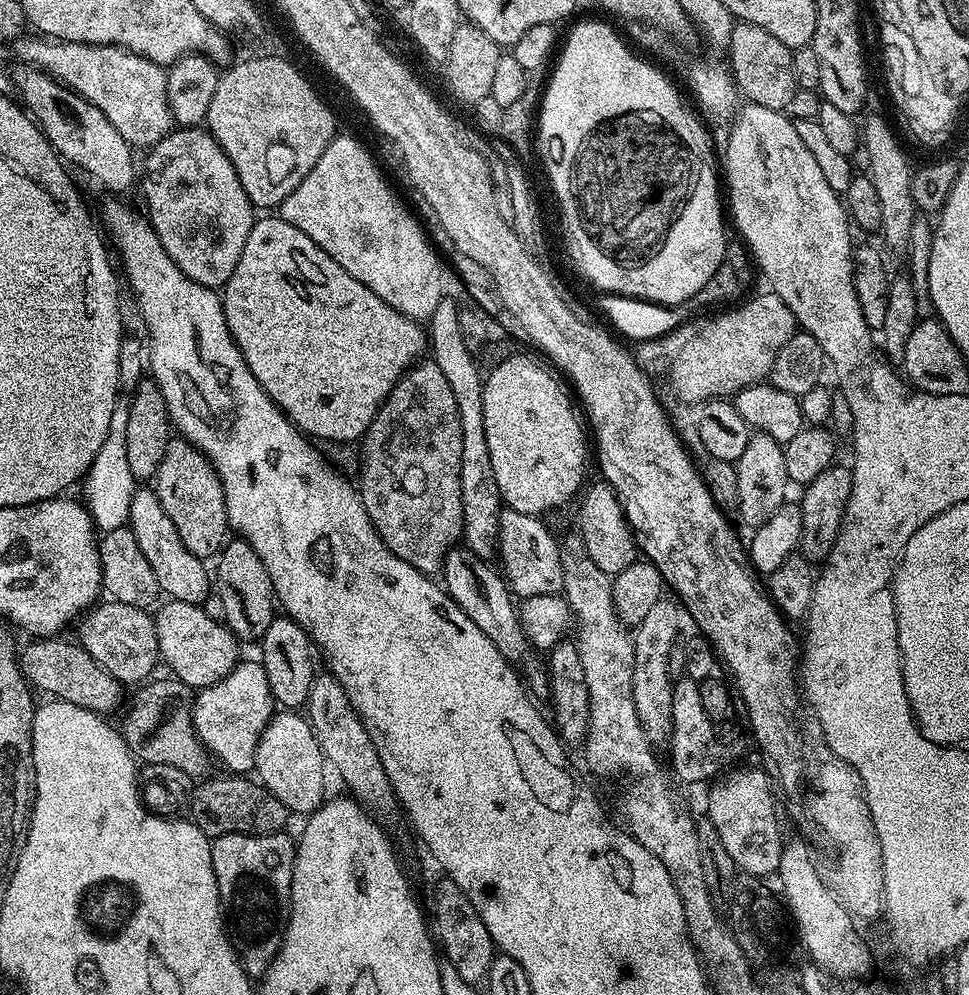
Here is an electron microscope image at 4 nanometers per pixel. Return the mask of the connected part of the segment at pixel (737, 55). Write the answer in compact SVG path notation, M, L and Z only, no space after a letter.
M737 22L730 34L726 55L728 55L729 62L732 63L730 73L739 95L747 103L766 106L766 110L778 110L779 112L787 110L791 99L794 98L794 94L797 92L797 86L794 82L794 70L792 69L792 54L793 49L782 46L782 42L778 42L778 38L774 38L774 34L762 30L762 26Z

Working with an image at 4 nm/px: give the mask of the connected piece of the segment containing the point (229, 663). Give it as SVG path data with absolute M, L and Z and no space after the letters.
M168 600L155 609L154 619L160 660L168 663L172 671L169 673L175 679L181 680L193 690L212 688L222 682L222 678L226 678L226 674L230 674L230 670L234 670L241 659L241 645L235 634L228 629L227 624L210 618L199 604Z

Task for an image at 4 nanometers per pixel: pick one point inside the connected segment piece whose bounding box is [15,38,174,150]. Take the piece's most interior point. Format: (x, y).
(130, 90)

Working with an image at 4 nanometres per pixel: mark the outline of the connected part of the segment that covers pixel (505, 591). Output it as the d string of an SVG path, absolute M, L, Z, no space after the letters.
M457 546L446 554L442 569L443 587L456 605L498 646L498 650L506 657L524 656L530 652L526 634L520 625L520 614L517 601L508 587L508 581L499 571L492 569L493 565L481 556L475 556L467 546Z

